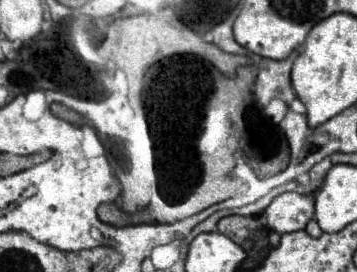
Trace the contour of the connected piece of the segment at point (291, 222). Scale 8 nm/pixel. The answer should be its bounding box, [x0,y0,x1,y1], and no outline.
[264,192,314,234]

